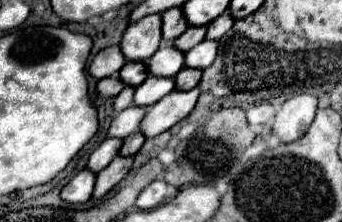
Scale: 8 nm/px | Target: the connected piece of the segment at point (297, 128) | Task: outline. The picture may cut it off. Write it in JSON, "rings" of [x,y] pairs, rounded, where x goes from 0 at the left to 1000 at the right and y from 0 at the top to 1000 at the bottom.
{"rings":[[[871,423],[836,450],[807,514],[801,541],[801,604],[819,613],[825,640],[860,640],[871,631],[901,568],[912,559],[930,495],[930,441],[912,423]]]}

